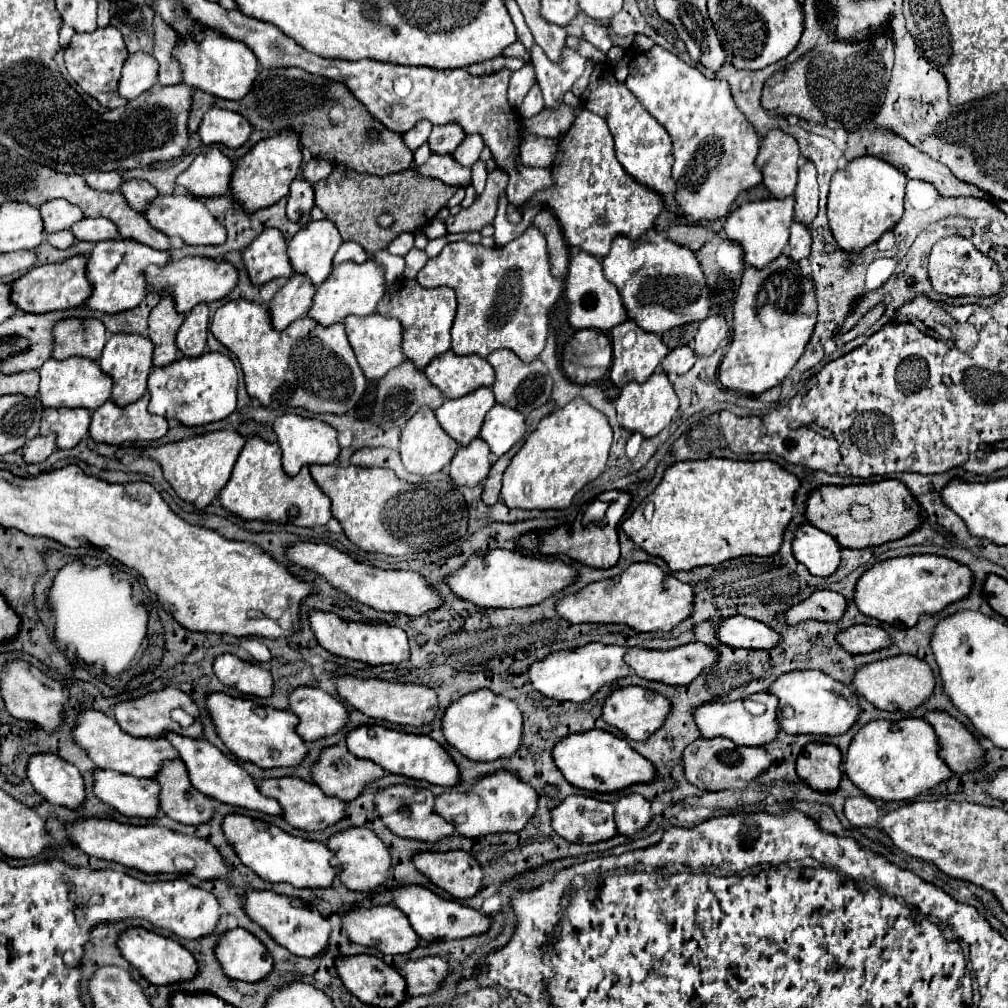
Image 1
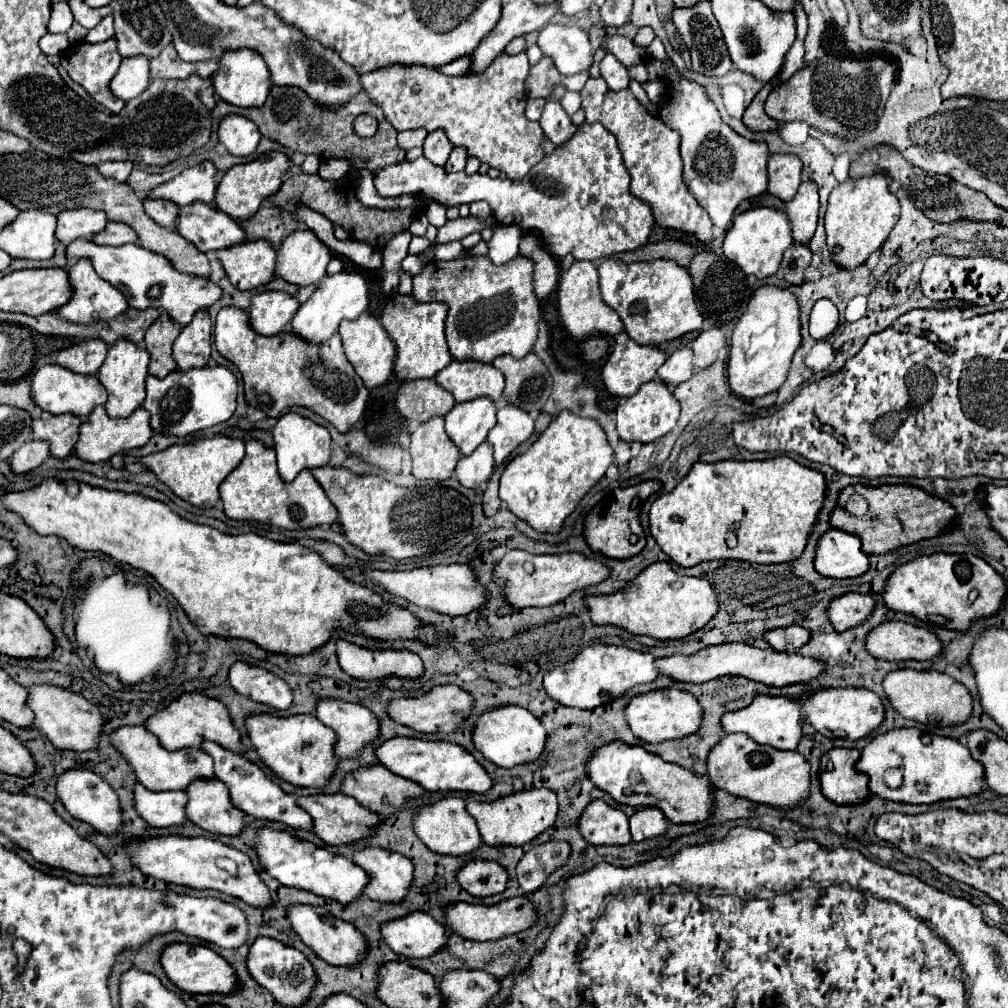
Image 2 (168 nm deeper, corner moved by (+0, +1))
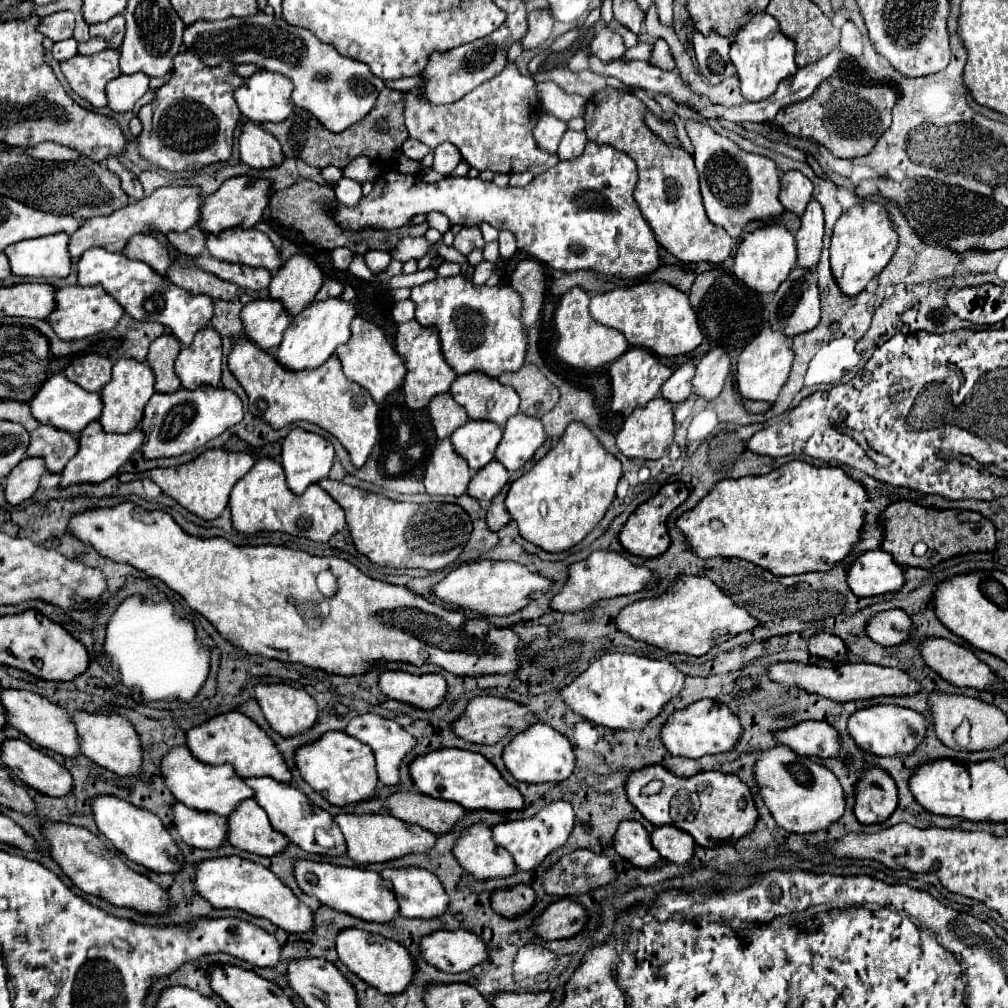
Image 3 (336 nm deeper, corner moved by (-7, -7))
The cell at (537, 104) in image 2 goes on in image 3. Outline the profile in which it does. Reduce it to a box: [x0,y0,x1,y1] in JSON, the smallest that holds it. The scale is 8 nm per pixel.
[533,113,567,153]

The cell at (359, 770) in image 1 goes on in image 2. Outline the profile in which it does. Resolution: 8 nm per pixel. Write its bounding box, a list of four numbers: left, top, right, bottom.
[340,765,424,815]

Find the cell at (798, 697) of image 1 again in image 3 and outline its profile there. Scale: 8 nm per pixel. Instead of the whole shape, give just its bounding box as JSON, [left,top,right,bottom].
[849,705,927,757]

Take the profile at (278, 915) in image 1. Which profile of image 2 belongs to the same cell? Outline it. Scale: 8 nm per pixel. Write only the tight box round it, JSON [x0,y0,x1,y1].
[286,905,366,965]

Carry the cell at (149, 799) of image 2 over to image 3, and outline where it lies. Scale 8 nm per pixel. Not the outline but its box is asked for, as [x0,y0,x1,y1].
[173,803,229,849]

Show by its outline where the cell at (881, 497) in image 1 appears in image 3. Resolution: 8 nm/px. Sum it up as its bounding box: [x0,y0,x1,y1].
[881,501,997,569]

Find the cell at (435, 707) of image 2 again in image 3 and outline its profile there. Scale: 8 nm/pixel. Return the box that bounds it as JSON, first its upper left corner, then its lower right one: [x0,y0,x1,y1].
[453,697,541,745]

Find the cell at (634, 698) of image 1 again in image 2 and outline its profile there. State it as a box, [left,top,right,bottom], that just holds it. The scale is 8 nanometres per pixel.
[624,689,700,743]

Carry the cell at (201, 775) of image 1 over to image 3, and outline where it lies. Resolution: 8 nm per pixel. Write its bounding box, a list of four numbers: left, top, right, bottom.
[245,777,347,857]

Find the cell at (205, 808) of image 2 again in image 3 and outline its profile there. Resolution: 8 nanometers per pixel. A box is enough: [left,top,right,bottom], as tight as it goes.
[229,799,291,857]

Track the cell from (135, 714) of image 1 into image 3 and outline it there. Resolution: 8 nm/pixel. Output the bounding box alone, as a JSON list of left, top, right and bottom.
[187,711,293,783]

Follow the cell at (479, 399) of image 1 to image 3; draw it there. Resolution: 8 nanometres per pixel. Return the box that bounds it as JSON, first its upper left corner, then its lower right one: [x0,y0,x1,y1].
[451,421,503,473]

